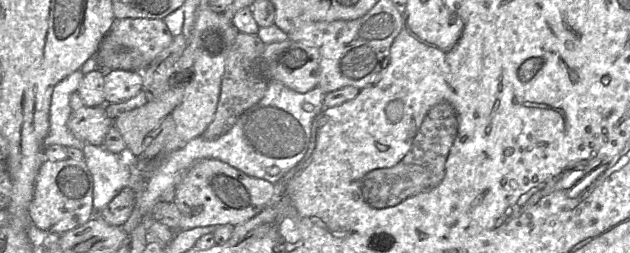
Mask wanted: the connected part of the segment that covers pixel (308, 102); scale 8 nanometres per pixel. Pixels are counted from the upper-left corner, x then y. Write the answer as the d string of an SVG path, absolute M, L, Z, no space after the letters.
M81 69L76 70L54 87L49 111L50 127L43 145L45 148L58 144L66 148L77 148L83 152L83 161L93 180L94 211L101 211L125 187L131 187L135 191L135 206L123 230L127 235L138 226L144 217L151 215L155 204L162 201L165 190L176 188L185 171L199 160L216 159L248 176L277 184L305 156L310 142L313 120L323 111L323 99L326 94L319 86L307 93L298 93L282 83L270 79L264 97L245 111L226 134L214 141L208 141L202 136L194 138L183 148L151 163L144 163L113 154L102 146L84 143L69 130L68 120L72 113L69 104L70 95L78 90L83 77Z

